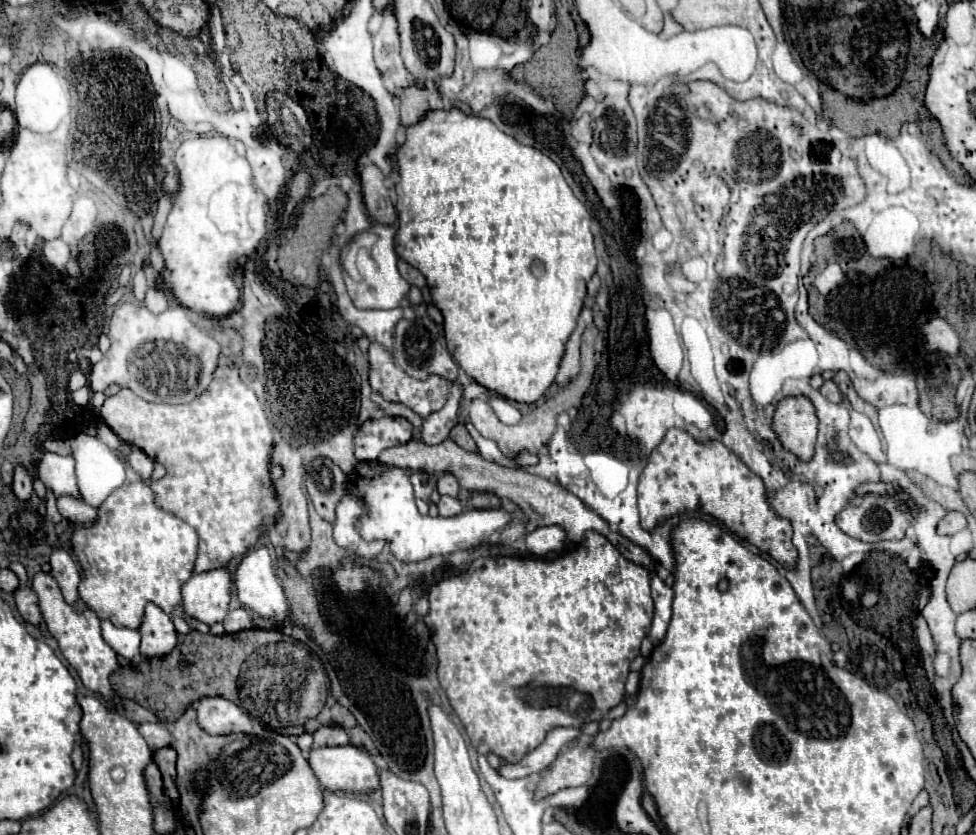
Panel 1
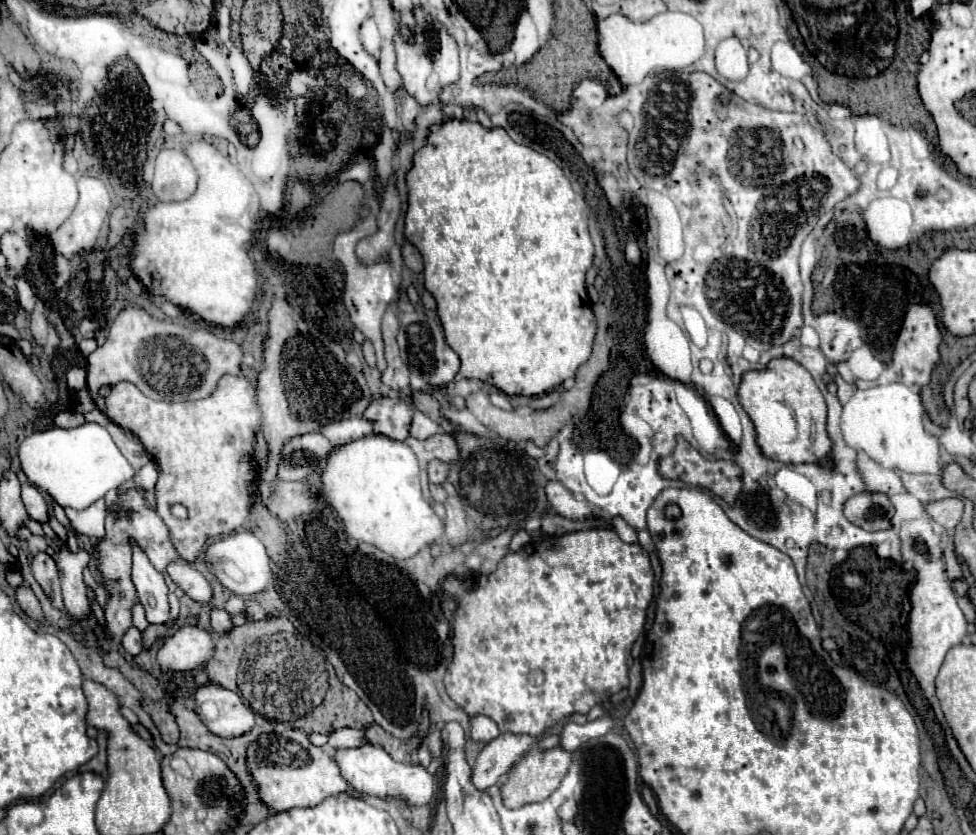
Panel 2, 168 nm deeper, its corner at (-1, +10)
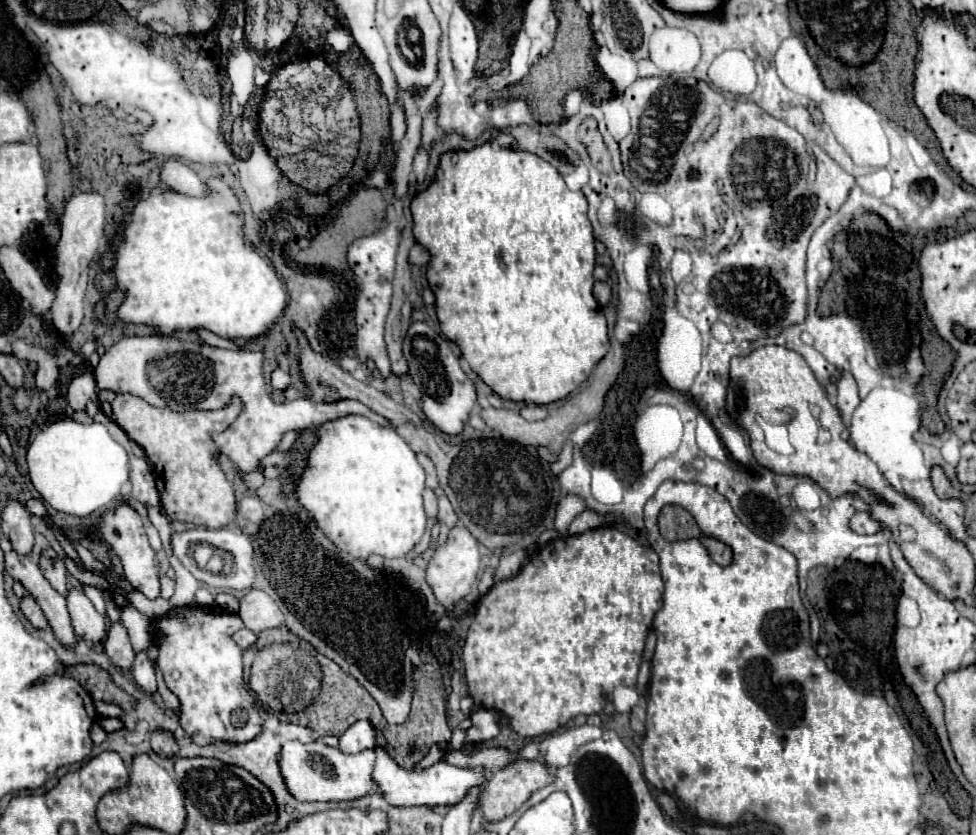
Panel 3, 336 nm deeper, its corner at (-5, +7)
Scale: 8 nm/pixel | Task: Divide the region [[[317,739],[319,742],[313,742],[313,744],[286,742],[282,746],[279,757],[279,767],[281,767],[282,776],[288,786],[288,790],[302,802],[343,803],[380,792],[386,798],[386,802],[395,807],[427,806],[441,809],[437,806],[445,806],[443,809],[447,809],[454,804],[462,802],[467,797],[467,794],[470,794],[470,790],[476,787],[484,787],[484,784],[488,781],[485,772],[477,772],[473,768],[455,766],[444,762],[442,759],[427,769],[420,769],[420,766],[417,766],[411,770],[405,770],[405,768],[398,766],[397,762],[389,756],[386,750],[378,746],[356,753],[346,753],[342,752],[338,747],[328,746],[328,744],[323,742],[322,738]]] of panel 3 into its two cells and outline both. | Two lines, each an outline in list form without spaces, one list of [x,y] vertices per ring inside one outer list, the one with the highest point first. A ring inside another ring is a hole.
[[[317,738],[319,742],[301,744],[286,742],[282,746],[279,767],[288,790],[302,802],[339,802],[354,801],[372,793],[379,792],[373,778],[376,762],[376,751],[367,748],[356,753],[342,752],[338,747],[331,747]]]
[[[378,746],[374,749],[376,751],[376,762],[372,776],[378,785],[379,792],[386,798],[386,802],[395,807],[427,806],[441,809],[437,806],[445,806],[443,809],[447,809],[462,802],[467,794],[470,794],[470,790],[476,787],[484,787],[488,781],[485,772],[455,766],[444,762],[442,759],[427,769],[420,769],[420,766],[417,766],[411,770],[405,770],[405,768],[398,766],[386,750]]]

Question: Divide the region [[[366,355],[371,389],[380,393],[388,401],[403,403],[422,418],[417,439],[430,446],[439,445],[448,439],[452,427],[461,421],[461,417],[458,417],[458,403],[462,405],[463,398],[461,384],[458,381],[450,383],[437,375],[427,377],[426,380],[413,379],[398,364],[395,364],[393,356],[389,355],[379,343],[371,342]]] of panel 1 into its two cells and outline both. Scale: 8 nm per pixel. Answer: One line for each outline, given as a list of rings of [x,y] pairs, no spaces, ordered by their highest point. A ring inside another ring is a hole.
[[[371,342],[367,352],[369,364],[369,385],[374,392],[380,393],[384,399],[400,402],[412,409],[420,418],[428,417],[433,411],[444,407],[449,397],[450,382],[437,375],[427,377],[426,380],[413,379],[406,374],[398,364],[395,364],[393,356],[379,343]]]
[[[451,382],[449,397],[442,409],[433,411],[428,417],[422,418],[422,426],[416,436],[425,445],[439,445],[448,439],[452,427],[461,421],[458,417],[458,403],[462,405],[463,389],[459,382]]]

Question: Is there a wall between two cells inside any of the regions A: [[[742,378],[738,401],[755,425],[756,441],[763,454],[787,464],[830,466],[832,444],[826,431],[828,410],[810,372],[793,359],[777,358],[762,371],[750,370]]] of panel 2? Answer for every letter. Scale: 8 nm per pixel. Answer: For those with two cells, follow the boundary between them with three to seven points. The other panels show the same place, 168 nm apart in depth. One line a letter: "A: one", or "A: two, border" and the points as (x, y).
A: one

